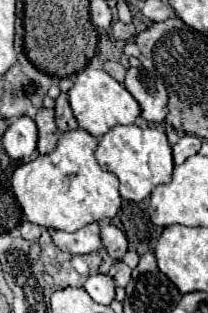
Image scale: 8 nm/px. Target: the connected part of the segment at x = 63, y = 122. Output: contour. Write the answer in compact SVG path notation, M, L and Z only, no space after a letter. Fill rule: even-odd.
M61 93L57 99L57 105L55 105L55 121L57 121L57 127L61 131L71 131L77 127L77 119L71 111L71 105L69 105L69 99L67 99L67 93Z

